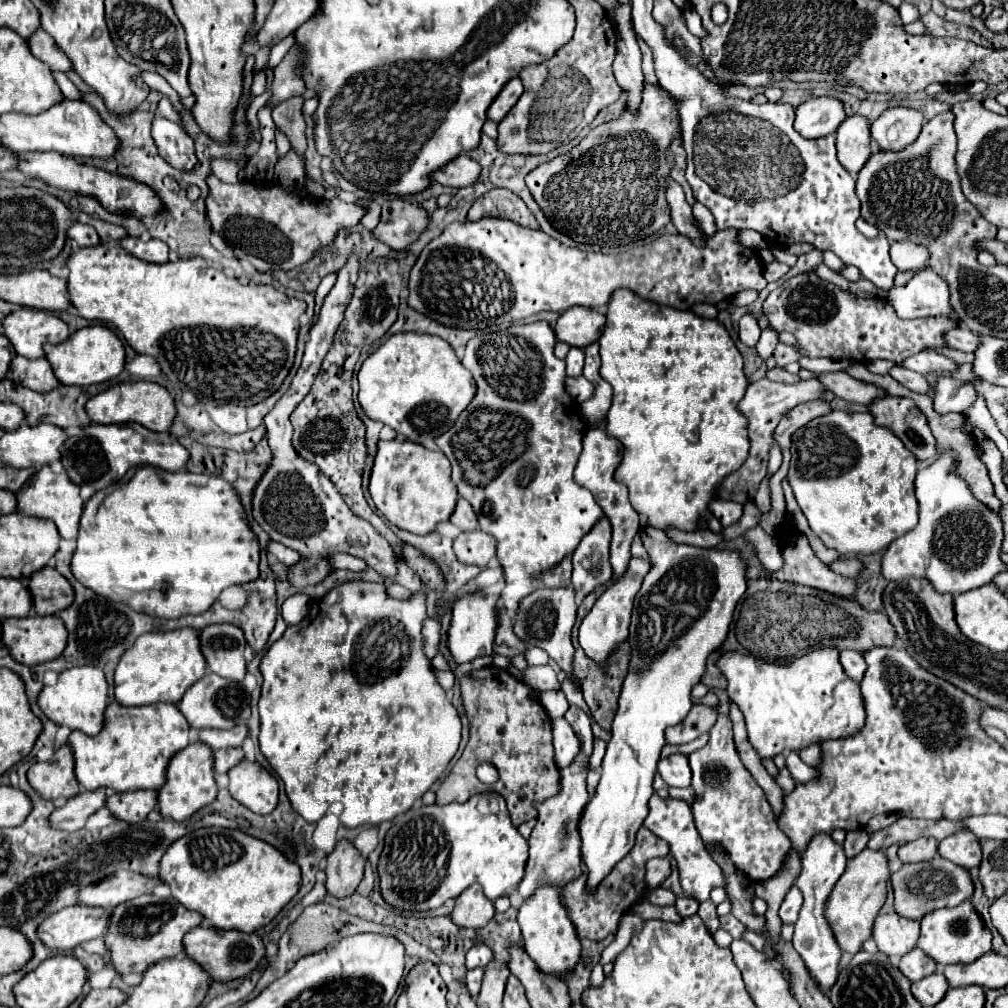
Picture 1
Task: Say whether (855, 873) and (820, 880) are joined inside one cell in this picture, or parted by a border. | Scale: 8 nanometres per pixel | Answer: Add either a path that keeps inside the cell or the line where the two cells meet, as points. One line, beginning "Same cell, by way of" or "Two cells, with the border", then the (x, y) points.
Two cells, with the border (834, 933), (833, 930), (830, 930), (829, 921), (825, 917), (825, 903), (829, 899), (834, 884), (836, 884), (840, 876), (843, 876), (847, 859)

